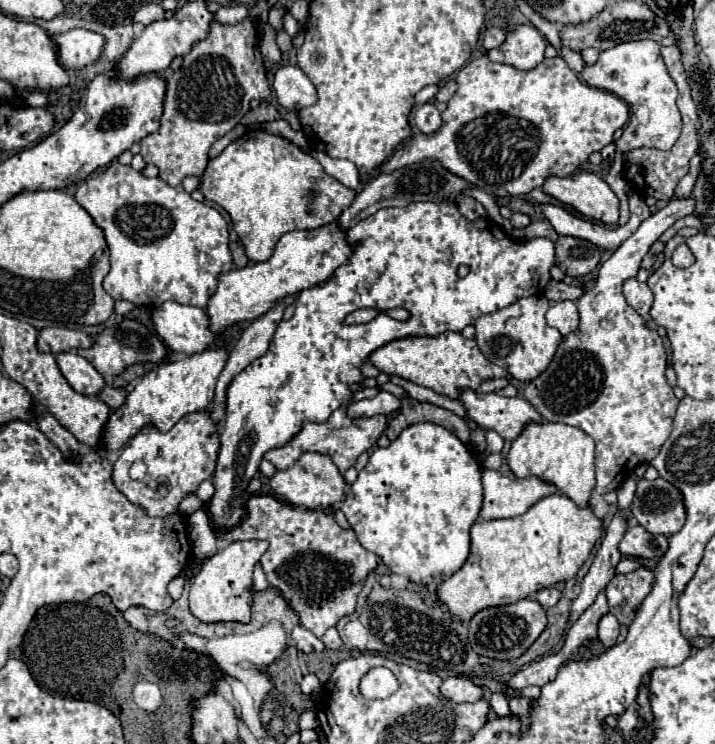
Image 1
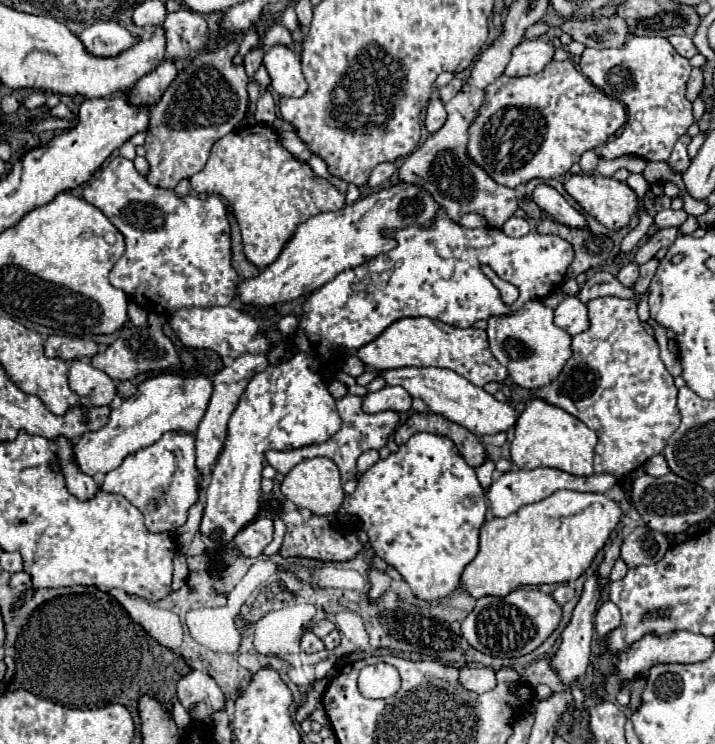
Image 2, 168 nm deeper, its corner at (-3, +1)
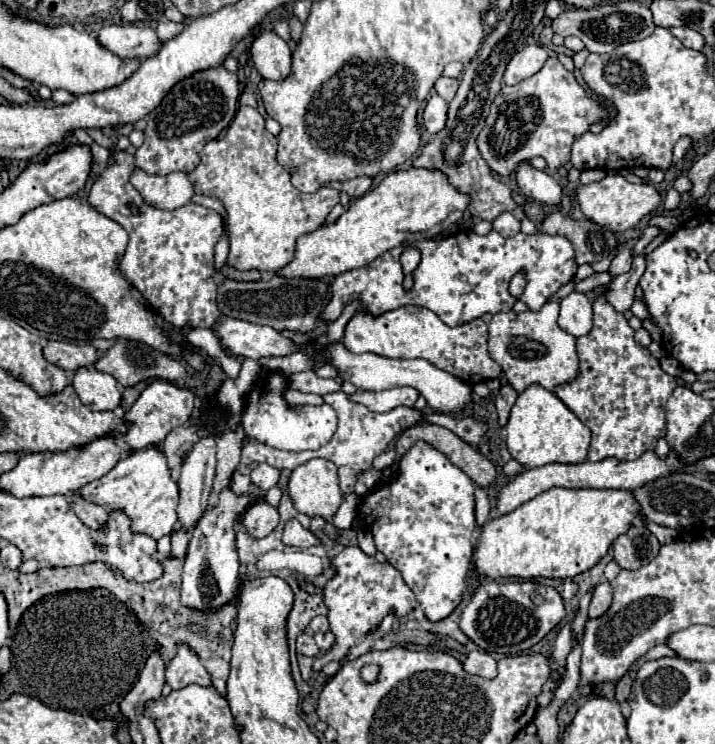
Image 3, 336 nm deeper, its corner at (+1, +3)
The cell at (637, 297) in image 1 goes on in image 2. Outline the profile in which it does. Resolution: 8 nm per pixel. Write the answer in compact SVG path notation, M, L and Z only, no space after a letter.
M626 262L626 264L620 268L618 280L620 280L624 286L632 288L634 282L638 280L638 264L636 264L636 262Z

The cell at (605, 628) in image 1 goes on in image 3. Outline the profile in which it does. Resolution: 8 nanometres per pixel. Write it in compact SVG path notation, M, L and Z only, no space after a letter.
M600 582L594 590L592 590L592 600L590 600L590 608L588 608L588 618L598 618L602 616L608 606L612 604L612 586L610 582Z

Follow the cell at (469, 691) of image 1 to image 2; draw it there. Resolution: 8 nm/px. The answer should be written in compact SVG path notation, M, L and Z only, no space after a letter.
M460 668L460 684L466 690L482 694L496 686L496 674L490 668Z

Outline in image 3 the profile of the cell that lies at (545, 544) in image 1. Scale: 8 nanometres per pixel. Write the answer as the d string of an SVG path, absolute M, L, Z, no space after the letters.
M550 488L546 492L542 492L540 496L532 498L530 502L522 504L520 508L516 508L514 512L510 514L504 514L500 518L494 518L490 522L486 522L482 528L480 528L480 540L478 540L478 546L476 546L476 554L474 554L474 564L476 564L476 570L480 576L490 576L490 578L574 578L576 574L582 574L586 570L590 570L592 566L598 564L598 560L608 552L610 544L620 536L620 534L626 534L632 526L632 520L638 516L640 512L640 504L636 502L634 494L630 490L594 490L594 488L580 488L580 490L568 490L568 488Z

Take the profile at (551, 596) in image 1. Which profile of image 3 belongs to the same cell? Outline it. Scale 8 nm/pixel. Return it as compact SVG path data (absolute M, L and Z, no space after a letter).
M566 578L566 580L562 580L562 584L560 584L556 590L558 590L558 594L562 596L562 600L568 602L568 600L572 600L574 594L578 592L578 584L576 584L572 578Z

